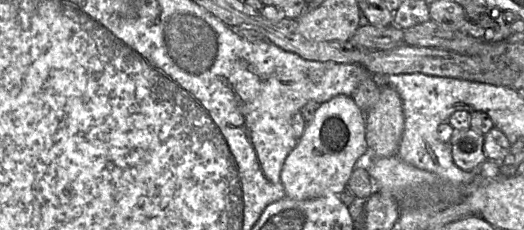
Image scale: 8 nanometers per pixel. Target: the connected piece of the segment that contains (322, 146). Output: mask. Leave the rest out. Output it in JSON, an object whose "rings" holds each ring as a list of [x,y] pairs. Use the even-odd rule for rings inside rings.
{"rings":[[[338,95],[317,109],[311,123],[306,124],[303,135],[297,140],[281,169],[280,179],[287,198],[308,200],[325,195],[339,195],[348,185],[358,159],[368,151],[366,141],[366,115],[351,96]]]}

